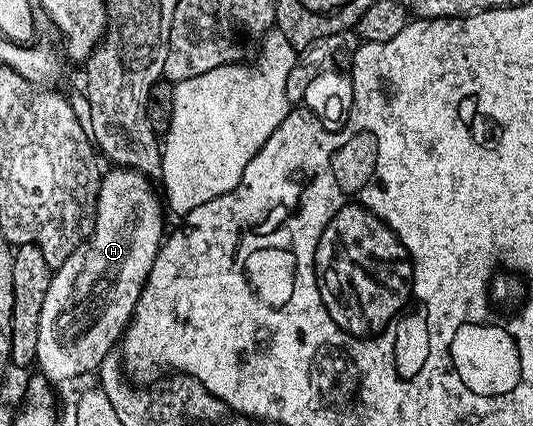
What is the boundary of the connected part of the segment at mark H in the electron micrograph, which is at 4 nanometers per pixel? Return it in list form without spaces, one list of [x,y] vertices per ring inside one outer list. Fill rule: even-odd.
[[[115,165],[110,169],[112,171],[108,175],[106,172],[99,181],[97,213],[91,236],[71,254],[65,265],[54,268],[49,293],[45,293],[45,305],[41,305],[35,363],[43,378],[55,385],[77,373],[98,371],[101,361],[106,355],[112,354],[131,322],[131,315],[135,311],[140,293],[143,292],[143,283],[165,238],[165,207],[161,202],[160,192],[151,188],[152,180],[130,167]]]

